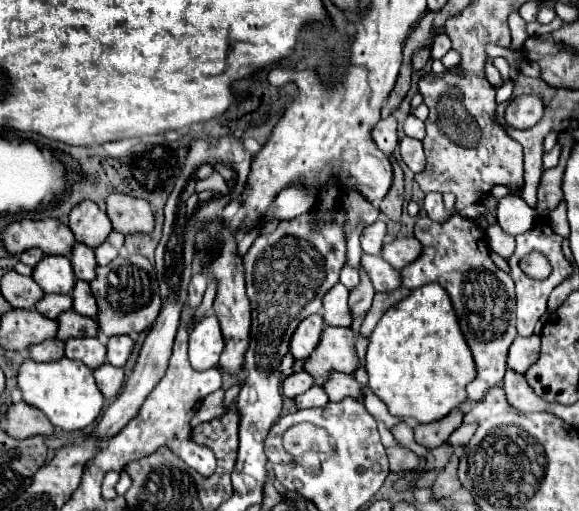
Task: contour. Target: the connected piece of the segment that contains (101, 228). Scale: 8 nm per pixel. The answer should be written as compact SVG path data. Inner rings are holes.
M83 200L71 210L69 228L75 240L87 244L89 248L97 248L101 240L105 240L113 230L107 214L91 200Z

